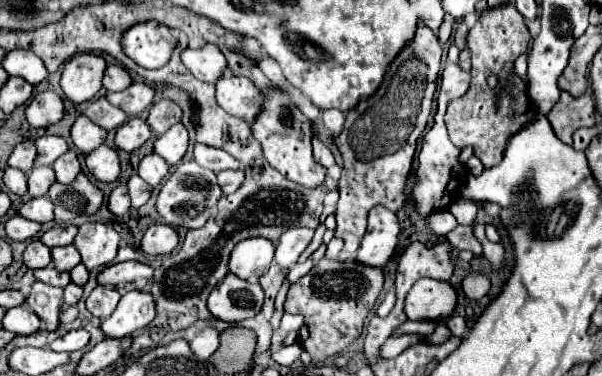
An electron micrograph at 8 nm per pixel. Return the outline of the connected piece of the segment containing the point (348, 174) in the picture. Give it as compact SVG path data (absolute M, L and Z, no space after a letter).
M419 25L415 41L391 63L377 93L347 113L345 127L337 137L343 173L339 179L339 201L335 211L335 237L345 241L339 259L349 259L359 249L371 207L385 205L391 207L391 211L399 211L409 203L409 195L405 193L407 177L413 167L417 139L427 127L440 71L441 45L437 43L437 35L425 25Z

